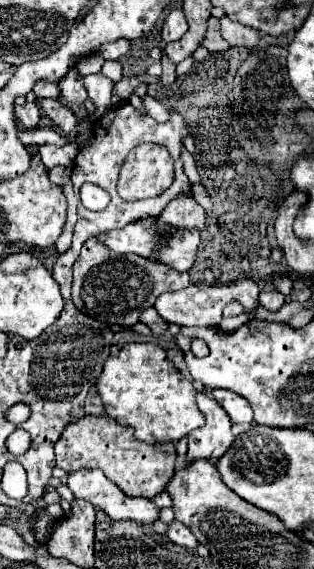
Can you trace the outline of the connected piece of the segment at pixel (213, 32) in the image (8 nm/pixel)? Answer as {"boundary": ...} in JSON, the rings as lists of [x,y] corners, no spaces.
{"boundary":[[[210,17],[210,19],[208,19],[208,29],[206,29],[206,35],[204,35],[200,47],[208,49],[210,53],[212,53],[212,51],[224,51],[224,49],[230,47],[230,45],[220,37],[220,23],[218,23],[216,17]]]}

